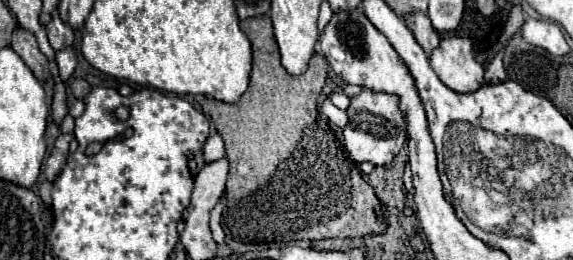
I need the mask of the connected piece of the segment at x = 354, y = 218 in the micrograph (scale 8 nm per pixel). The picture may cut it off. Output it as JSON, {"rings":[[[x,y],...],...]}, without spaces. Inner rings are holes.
{"rings":[[[258,16],[240,22],[242,32],[252,42],[252,72],[250,86],[242,98],[234,104],[208,98],[204,110],[212,118],[218,134],[226,146],[226,158],[230,162],[226,184],[226,208],[222,212],[222,230],[226,238],[240,242],[268,244],[268,242],[302,242],[322,238],[354,238],[368,234],[384,234],[388,222],[382,214],[382,204],[376,198],[372,186],[362,178],[358,166],[348,160],[346,150],[336,138],[328,120],[320,118],[316,110],[316,98],[322,92],[328,76],[326,58],[314,54],[306,74],[290,76],[282,64],[278,46],[268,16]]]}

